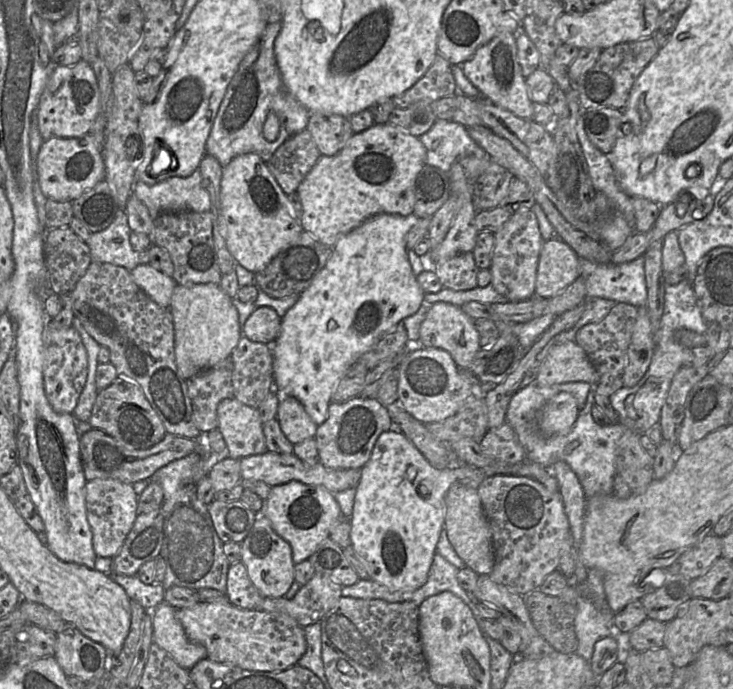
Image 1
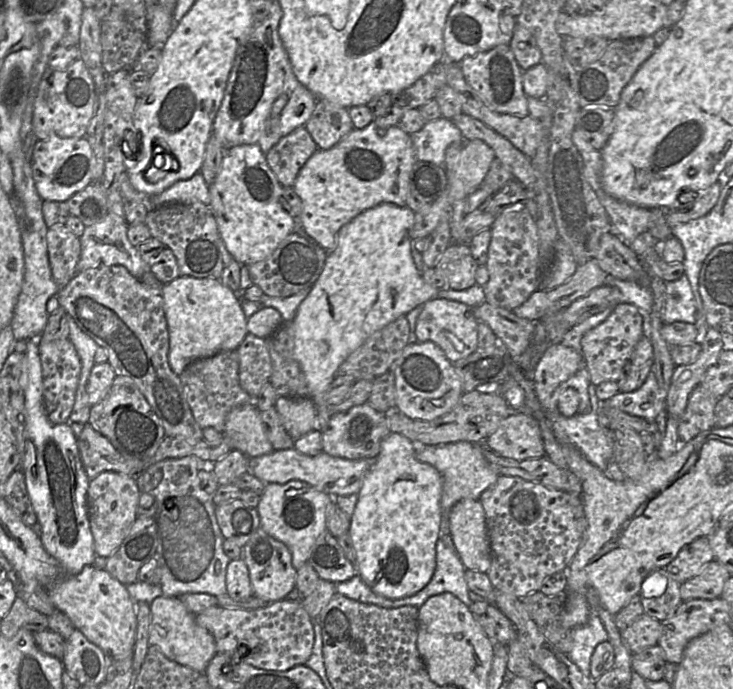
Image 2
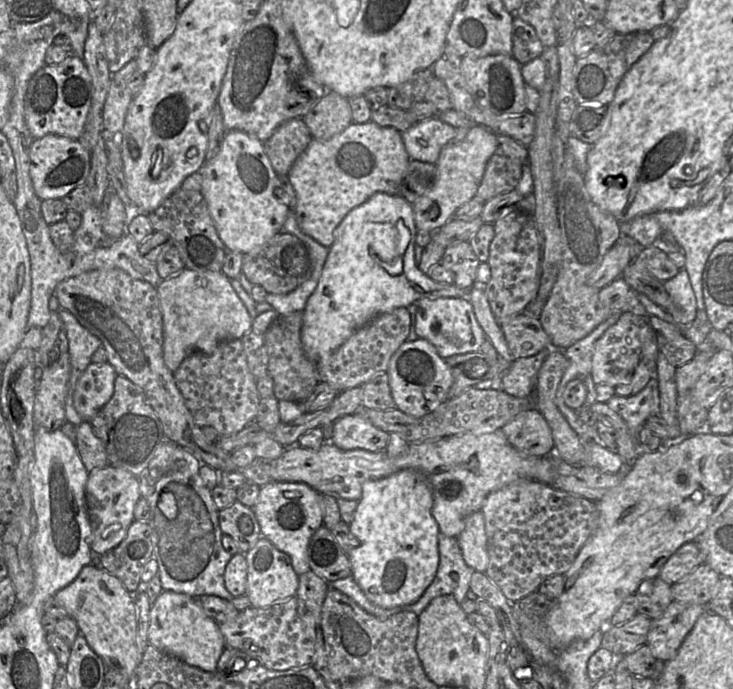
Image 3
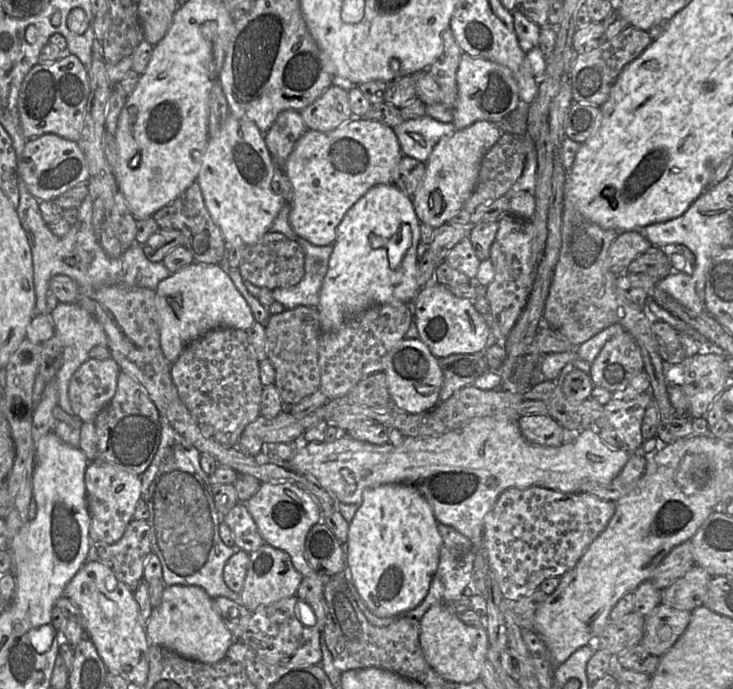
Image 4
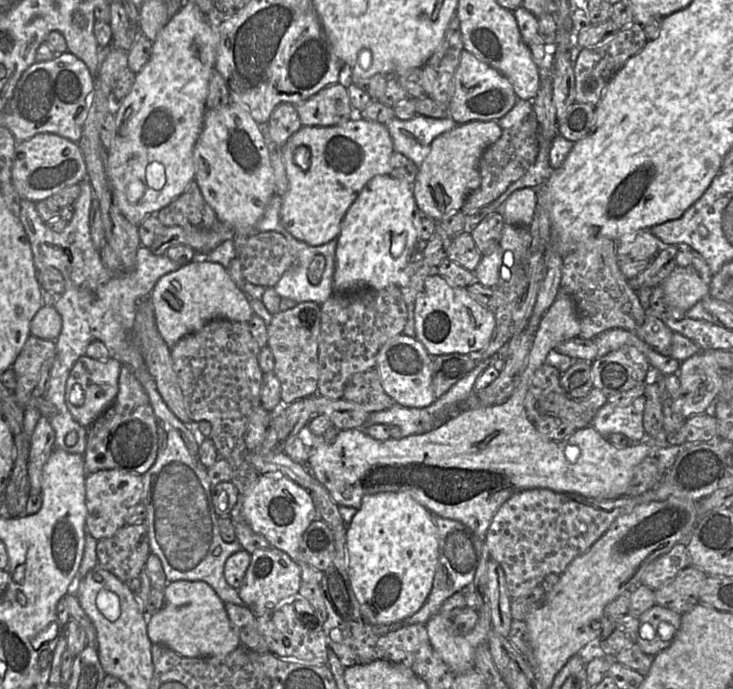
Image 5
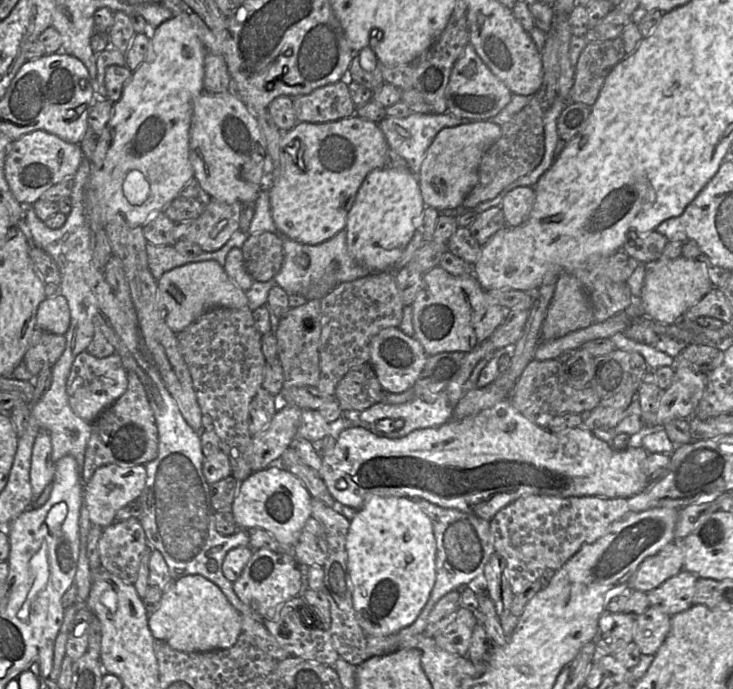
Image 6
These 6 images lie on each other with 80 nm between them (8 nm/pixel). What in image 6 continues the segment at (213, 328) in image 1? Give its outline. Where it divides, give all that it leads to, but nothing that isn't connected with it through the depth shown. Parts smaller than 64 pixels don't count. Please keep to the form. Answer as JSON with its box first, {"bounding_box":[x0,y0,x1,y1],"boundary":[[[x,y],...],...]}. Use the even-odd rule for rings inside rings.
{"bounding_box":[157,260,248,333],"boundary":[[[215,260],[187,263],[165,272],[157,280],[157,291],[165,309],[165,322],[178,333],[214,307],[240,309],[248,306],[246,292],[240,289]]]}

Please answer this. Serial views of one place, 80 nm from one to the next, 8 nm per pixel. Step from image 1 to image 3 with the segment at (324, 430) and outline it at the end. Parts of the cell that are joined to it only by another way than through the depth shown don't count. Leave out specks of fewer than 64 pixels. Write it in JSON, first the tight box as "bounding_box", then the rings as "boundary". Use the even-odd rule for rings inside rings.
{"bounding_box":[326,413,389,452],"boundary":[[[354,413],[354,414],[344,415],[333,422],[332,438],[331,440],[326,440],[326,442],[331,442],[342,450],[364,449],[371,452],[377,452],[377,451],[385,450],[388,443],[388,438],[389,438],[388,432],[375,427],[364,417],[362,417],[357,413]]]}

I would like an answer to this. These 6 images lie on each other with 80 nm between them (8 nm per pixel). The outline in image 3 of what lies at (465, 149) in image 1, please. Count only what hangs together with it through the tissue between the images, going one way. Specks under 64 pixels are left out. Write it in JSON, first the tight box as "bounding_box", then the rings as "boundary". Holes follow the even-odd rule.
{"bounding_box":[401,116,456,164],"boundary":[[[434,116],[416,122],[401,135],[410,159],[435,164],[442,148],[456,136],[456,128]]]}

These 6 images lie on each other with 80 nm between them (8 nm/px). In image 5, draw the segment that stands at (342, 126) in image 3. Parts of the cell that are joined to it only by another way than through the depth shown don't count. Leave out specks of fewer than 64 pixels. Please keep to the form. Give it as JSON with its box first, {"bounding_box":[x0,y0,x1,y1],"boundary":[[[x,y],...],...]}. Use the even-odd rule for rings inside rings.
{"bounding_box":[295,83,356,126],"boundary":[[[339,83],[325,87],[295,106],[302,126],[336,126],[356,114],[350,103],[348,89]]]}

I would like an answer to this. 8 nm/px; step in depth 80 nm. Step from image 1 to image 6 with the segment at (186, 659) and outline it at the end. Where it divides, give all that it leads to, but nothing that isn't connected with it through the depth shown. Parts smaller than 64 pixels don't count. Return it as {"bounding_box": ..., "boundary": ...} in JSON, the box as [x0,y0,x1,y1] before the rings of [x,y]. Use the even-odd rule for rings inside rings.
{"bounding_box":[148,575,242,652],"boundary":[[[199,575],[173,580],[162,592],[157,611],[149,615],[148,626],[156,640],[185,652],[211,652],[233,647],[242,633],[242,614],[232,606],[221,589]]]}

